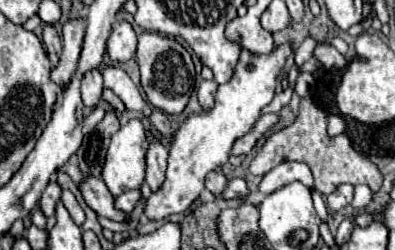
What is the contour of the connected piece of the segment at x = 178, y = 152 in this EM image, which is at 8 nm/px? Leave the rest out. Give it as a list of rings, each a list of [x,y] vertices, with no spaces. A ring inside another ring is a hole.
[[[281,45],[267,57],[251,57],[249,53],[241,53],[235,75],[227,83],[217,87],[215,107],[201,115],[189,115],[187,121],[175,131],[173,143],[169,147],[169,165],[165,181],[159,191],[151,193],[151,197],[147,199],[145,217],[149,221],[161,221],[173,213],[183,213],[191,207],[191,203],[203,191],[205,175],[225,165],[233,141],[247,133],[257,121],[261,109],[273,101],[277,75],[289,55],[291,45]]]

